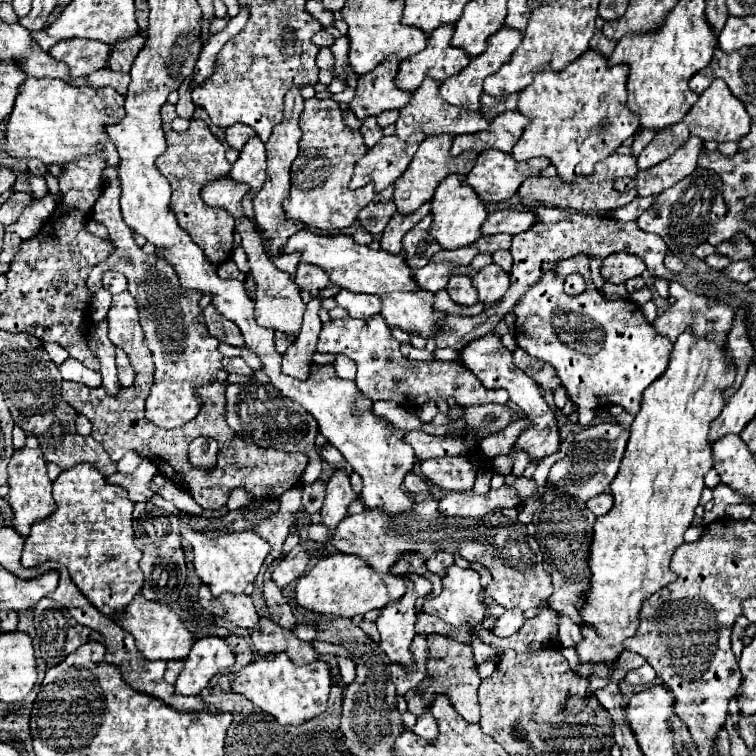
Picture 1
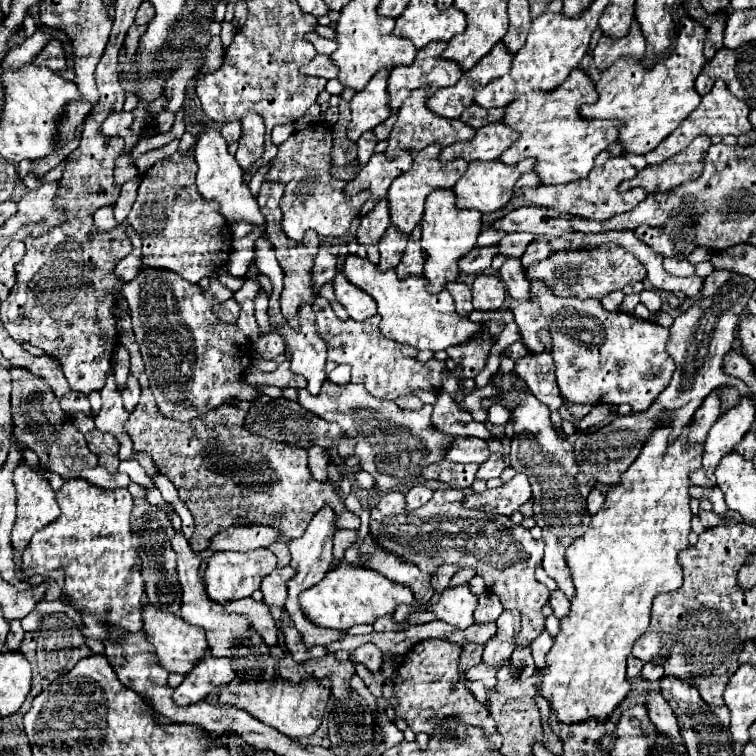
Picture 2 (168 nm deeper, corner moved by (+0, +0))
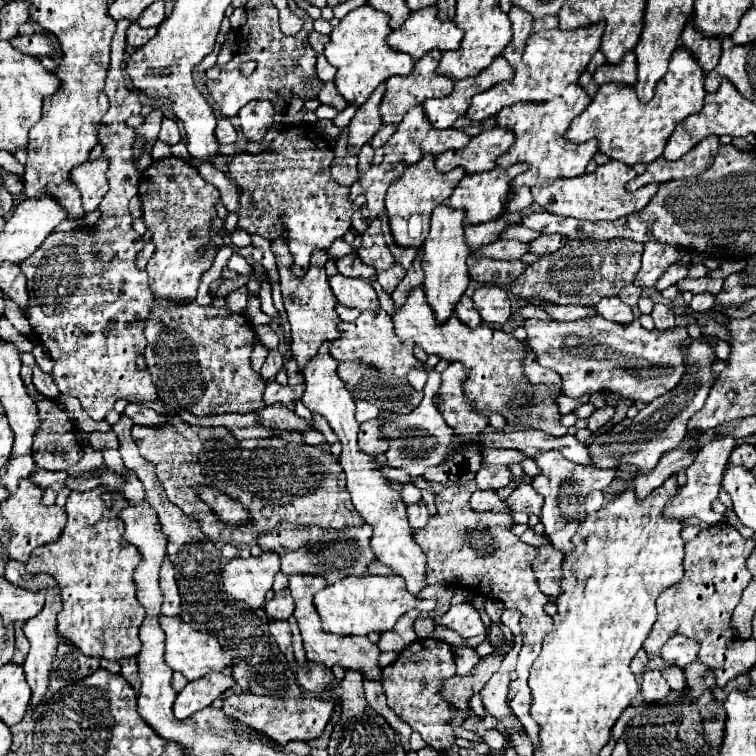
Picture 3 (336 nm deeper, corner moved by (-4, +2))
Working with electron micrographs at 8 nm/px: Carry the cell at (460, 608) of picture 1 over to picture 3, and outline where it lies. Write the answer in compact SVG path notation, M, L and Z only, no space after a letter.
M464 602L452 606L444 616L434 618L434 622L454 630L462 638L472 638L472 636L486 634L486 626L484 626L480 614L470 604L464 604Z

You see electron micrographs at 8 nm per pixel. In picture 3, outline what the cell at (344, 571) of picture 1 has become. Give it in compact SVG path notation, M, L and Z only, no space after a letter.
M348 576L342 582L320 590L314 598L314 606L326 632L338 636L366 636L370 632L382 634L392 630L400 616L412 608L422 608L424 602L406 590L404 578L400 576Z

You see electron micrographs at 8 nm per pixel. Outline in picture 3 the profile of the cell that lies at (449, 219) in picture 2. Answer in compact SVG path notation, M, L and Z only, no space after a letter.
M438 206L432 212L432 226L430 234L422 246L424 258L422 258L422 270L426 274L424 280L424 292L426 300L436 316L438 324L444 324L456 310L456 304L460 302L462 294L468 288L470 276L466 270L466 258L470 254L468 244L464 242L464 210L452 210L450 206Z

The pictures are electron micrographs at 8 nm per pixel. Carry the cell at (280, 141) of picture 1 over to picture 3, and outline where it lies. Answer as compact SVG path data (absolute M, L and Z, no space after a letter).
M276 240L276 242L272 242L272 252L274 252L276 262L278 262L284 306L286 306L288 320L292 326L292 344L290 344L292 358L298 362L298 368L302 370L306 366L306 362L316 354L316 350L320 348L322 342L340 338L340 332L338 332L340 318L334 312L338 300L328 286L328 278L326 278L326 270L324 270L328 256L324 250L316 250L316 254L312 254L312 268L306 272L306 276L304 278L292 278L292 272L290 272L292 254L288 252L288 244L284 240Z

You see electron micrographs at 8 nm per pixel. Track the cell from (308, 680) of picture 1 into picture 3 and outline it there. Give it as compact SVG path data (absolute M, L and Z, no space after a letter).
M234 694L224 700L224 714L232 716L246 726L254 728L268 740L284 746L292 740L298 742L310 742L318 736L322 736L324 726L328 724L332 710L334 710L334 700L318 700L318 698L302 698L302 700L288 700L288 698L260 698L256 694Z

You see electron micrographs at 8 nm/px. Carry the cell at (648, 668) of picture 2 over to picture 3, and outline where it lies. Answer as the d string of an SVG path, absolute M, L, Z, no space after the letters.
M674 636L662 648L662 662L668 666L674 664L674 666L684 668L686 664L696 660L698 650L700 650L700 642L690 640L686 636Z

